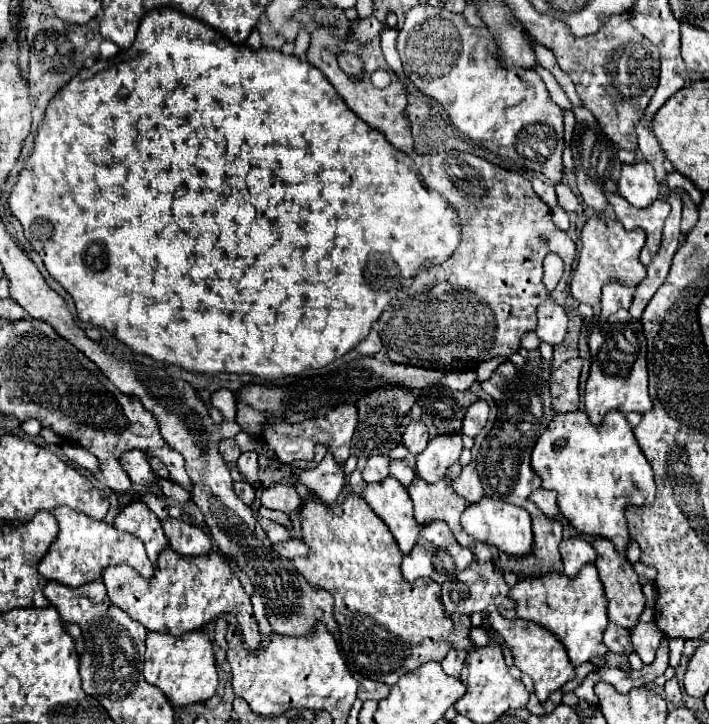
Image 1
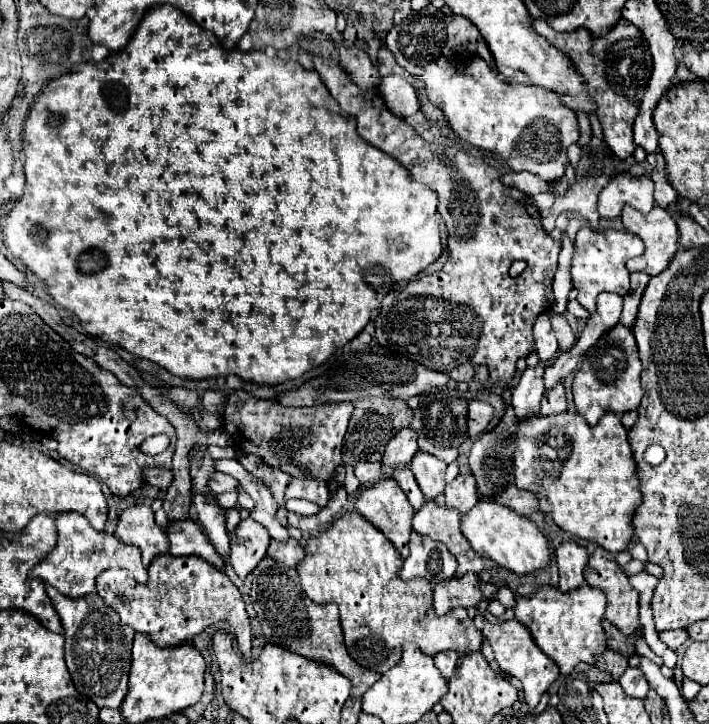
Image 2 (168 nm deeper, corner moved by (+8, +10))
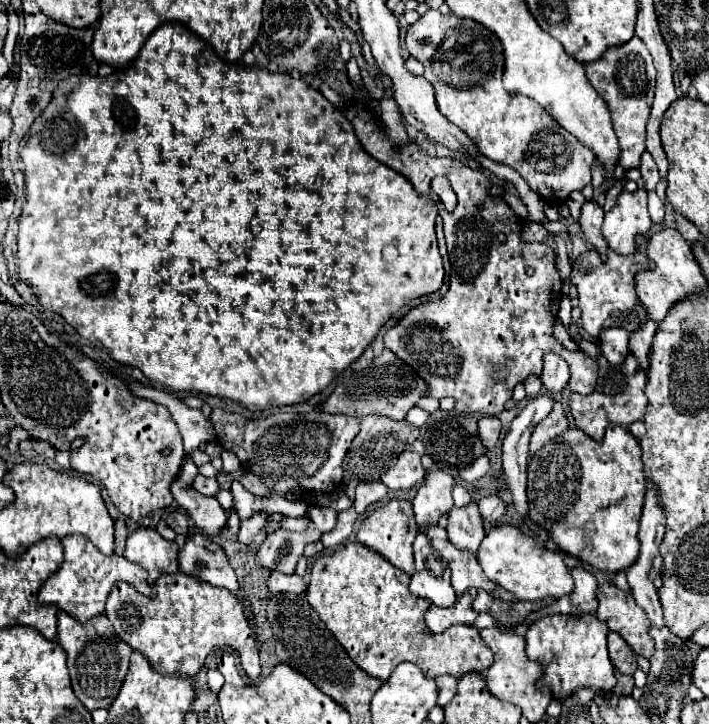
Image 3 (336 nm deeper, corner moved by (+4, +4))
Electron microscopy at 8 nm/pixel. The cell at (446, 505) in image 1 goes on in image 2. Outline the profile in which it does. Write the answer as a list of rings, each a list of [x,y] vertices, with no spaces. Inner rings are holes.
[[[425,501],[423,509],[413,517],[413,529],[435,541],[441,541],[457,559],[455,577],[463,577],[473,571],[479,573],[487,567],[483,559],[471,549],[469,541],[461,533],[461,517],[455,509],[441,509],[435,501]]]

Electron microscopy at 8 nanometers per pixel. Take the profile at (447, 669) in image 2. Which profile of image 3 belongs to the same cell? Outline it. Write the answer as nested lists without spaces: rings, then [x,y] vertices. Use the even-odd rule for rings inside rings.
[[[439,675],[435,681],[437,681],[437,687],[439,687],[439,707],[445,707],[455,695],[457,679],[451,677],[451,675]]]

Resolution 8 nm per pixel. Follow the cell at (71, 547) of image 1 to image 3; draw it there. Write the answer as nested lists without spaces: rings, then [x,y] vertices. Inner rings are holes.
[[[79,533],[63,537],[61,543],[65,547],[65,561],[51,575],[51,579],[47,579],[41,585],[41,589],[39,589],[41,603],[53,603],[61,611],[65,611],[71,617],[75,617],[77,621],[85,623],[87,619],[105,611],[105,599],[107,599],[113,583],[117,583],[117,581],[127,581],[127,583],[135,585],[135,589],[139,589],[143,595],[153,593],[151,585],[147,583],[147,571],[139,563],[133,563],[133,561],[125,559],[123,555],[115,555],[115,553],[103,555],[97,547],[93,547],[93,543],[89,539],[85,539]]]

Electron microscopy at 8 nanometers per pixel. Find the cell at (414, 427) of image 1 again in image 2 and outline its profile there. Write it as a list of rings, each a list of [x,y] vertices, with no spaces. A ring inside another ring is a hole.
[[[401,429],[387,445],[381,465],[383,467],[407,467],[407,463],[415,457],[417,453],[417,433],[413,429]]]

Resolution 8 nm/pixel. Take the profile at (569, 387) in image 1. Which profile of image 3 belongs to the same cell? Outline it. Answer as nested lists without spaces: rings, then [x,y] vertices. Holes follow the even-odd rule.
[[[557,401],[553,405],[553,411],[535,427],[533,435],[531,435],[531,443],[529,443],[529,451],[531,455],[549,439],[561,435],[563,431],[567,431],[569,427],[569,421],[567,421],[567,415],[565,415],[565,409],[563,409],[563,403]]]

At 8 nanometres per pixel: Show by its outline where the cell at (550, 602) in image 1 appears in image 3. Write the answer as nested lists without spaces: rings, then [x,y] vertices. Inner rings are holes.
[[[595,613],[587,615],[545,615],[531,623],[525,635],[527,657],[543,665],[543,679],[539,685],[549,685],[557,699],[573,693],[579,685],[589,685],[599,693],[609,693],[615,687],[615,671],[607,651],[607,623],[599,621]]]

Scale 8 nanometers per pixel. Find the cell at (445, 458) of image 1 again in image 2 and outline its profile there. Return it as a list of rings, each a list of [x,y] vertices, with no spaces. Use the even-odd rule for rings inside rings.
[[[417,453],[411,461],[411,471],[423,495],[427,499],[435,499],[445,489],[445,469],[447,463],[425,453]]]

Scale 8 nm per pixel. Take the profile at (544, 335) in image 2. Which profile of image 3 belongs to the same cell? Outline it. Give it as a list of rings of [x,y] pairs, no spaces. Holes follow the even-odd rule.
[[[547,353],[543,357],[543,373],[541,373],[543,387],[549,393],[561,393],[563,387],[569,383],[569,367],[557,353]]]

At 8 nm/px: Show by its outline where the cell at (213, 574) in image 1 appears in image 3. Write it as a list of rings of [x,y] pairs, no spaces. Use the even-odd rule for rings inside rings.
[[[183,571],[161,575],[153,583],[155,595],[145,597],[129,583],[115,583],[107,597],[105,615],[115,627],[115,633],[141,651],[159,673],[179,673],[195,677],[205,657],[215,649],[229,645],[237,649],[241,665],[249,679],[261,673],[260,647],[243,613],[243,603],[227,589],[195,579]]]

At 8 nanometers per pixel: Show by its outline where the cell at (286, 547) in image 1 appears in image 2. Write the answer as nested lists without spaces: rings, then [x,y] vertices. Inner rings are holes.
[[[289,539],[285,545],[279,541],[271,541],[267,555],[271,555],[279,563],[295,567],[303,559],[303,547],[295,539]]]

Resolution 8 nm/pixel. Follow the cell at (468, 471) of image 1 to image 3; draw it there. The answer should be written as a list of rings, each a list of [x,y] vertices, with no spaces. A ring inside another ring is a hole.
[[[471,501],[467,507],[453,507],[449,511],[447,533],[449,533],[449,541],[457,543],[457,547],[477,551],[485,535],[485,527],[479,515],[477,501]]]

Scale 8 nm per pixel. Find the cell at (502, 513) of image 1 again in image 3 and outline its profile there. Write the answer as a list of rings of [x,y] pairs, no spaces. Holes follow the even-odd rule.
[[[493,525],[477,549],[477,561],[489,579],[523,601],[545,599],[549,595],[563,597],[573,589],[573,577],[561,553],[545,549],[515,525]]]

